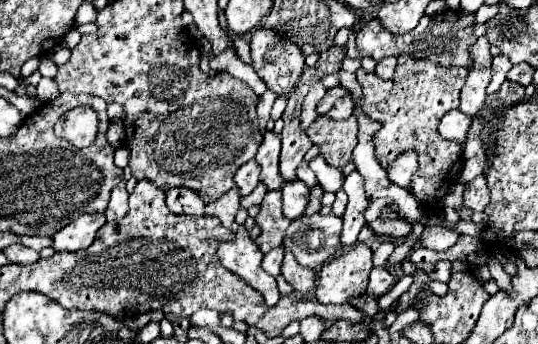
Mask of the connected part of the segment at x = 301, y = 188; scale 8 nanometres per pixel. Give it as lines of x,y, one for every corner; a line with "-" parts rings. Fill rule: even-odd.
298,179
284,183
284,187
282,187
282,201
284,201
282,211
290,221
294,221
294,219
304,215
308,195
310,195
310,189
308,189
306,183
302,183

